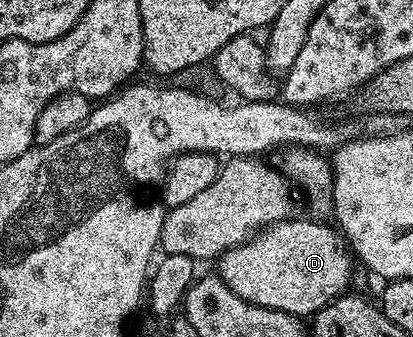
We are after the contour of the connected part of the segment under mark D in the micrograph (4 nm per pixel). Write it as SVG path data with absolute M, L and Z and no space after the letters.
M292 216L285 222L259 230L244 245L226 251L217 259L218 277L232 288L232 292L236 292L236 296L260 308L313 316L335 298L347 293L349 286L346 285L350 282L355 263L341 233L330 231L325 221L305 222L298 217Z

